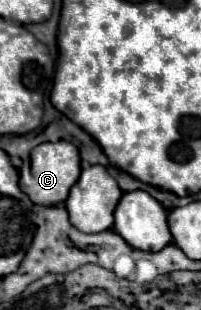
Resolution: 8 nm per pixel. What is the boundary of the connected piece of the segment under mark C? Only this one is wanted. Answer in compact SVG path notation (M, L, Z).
M44 142L31 151L20 168L19 186L34 204L54 206L68 198L70 188L80 176L80 154L72 142Z

